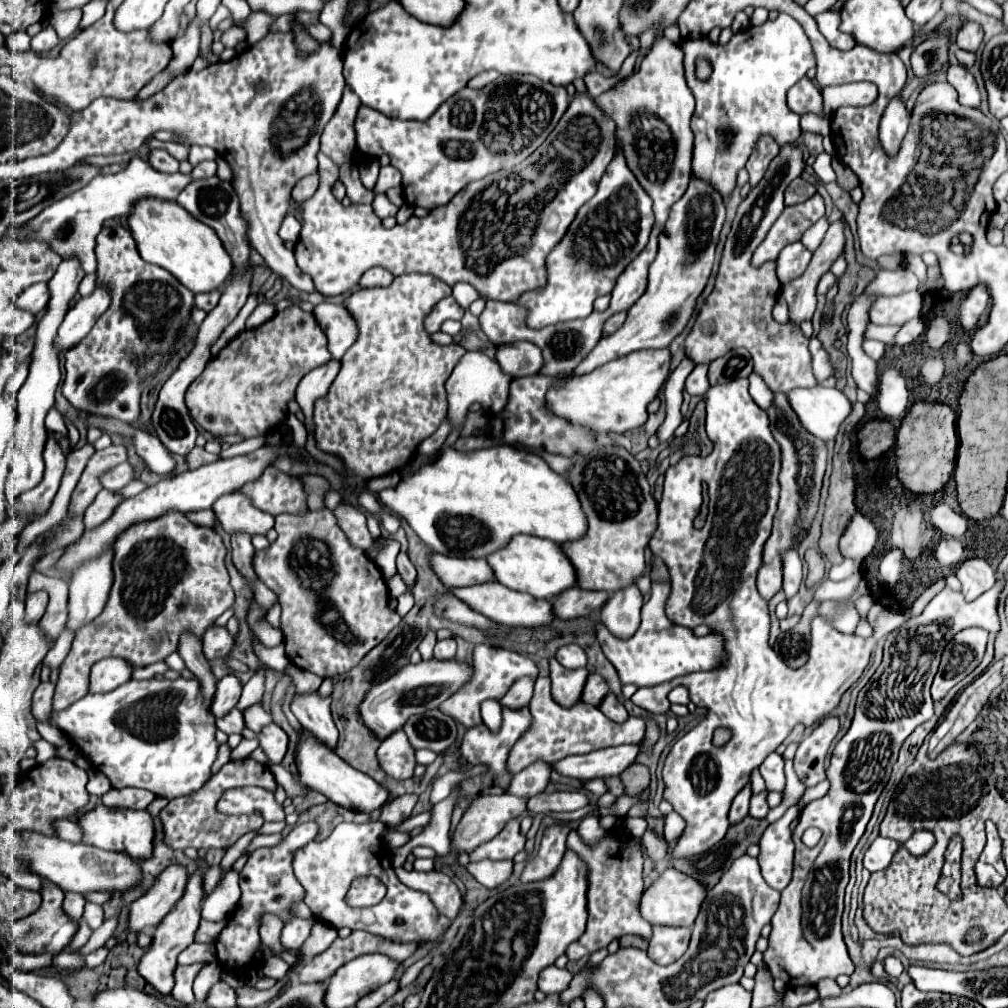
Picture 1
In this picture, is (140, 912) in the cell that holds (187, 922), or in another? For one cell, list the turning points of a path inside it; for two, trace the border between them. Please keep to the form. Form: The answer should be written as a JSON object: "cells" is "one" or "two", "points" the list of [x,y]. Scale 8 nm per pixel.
{"cells":"two","points":[[151,933],[161,923],[163,917],[171,911],[175,903],[180,901],[181,897],[185,894],[190,874]]}

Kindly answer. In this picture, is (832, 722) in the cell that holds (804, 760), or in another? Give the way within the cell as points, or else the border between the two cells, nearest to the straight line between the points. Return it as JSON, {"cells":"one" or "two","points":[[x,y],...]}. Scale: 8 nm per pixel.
{"cells":"one","points":[[820,750]]}

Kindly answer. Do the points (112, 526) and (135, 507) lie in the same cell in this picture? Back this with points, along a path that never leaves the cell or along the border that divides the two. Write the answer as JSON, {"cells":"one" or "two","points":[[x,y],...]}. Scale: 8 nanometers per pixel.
{"cells":"one","points":[[126,514]]}

